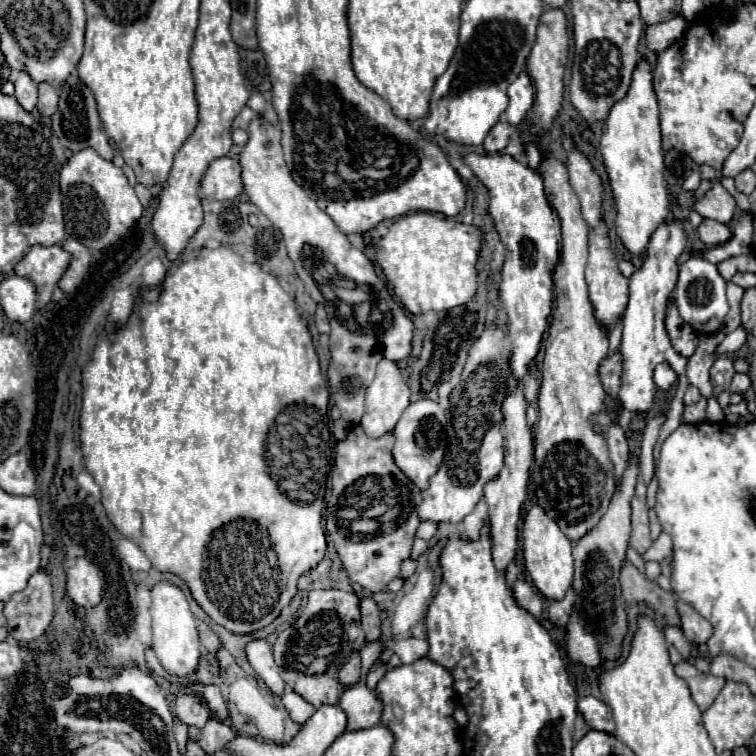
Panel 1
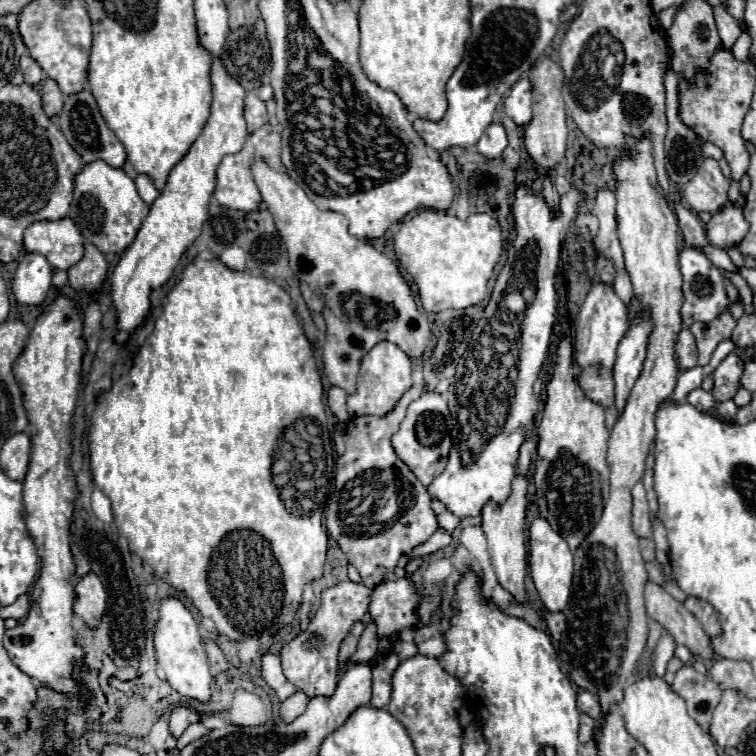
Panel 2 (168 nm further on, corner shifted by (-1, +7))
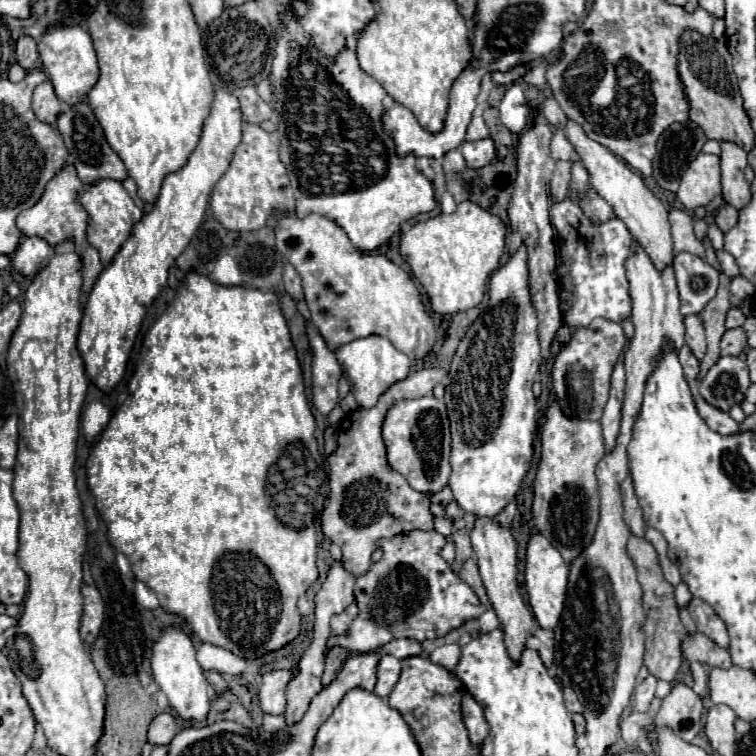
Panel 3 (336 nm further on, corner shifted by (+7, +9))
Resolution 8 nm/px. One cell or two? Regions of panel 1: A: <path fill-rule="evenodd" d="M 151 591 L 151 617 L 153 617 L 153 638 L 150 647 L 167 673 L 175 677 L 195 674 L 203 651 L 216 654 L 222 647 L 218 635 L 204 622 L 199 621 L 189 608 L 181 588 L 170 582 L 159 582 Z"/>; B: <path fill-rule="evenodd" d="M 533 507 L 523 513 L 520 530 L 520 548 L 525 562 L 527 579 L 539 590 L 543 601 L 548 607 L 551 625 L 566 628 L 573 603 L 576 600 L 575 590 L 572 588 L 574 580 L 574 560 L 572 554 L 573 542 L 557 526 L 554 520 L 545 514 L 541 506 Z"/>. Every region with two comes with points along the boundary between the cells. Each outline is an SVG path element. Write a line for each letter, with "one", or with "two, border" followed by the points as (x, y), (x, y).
A: two, border (199, 621), (197, 623), (197, 633), (203, 650)
B: two, border (571, 587), (562, 598), (558, 600), (549, 599), (546, 602)

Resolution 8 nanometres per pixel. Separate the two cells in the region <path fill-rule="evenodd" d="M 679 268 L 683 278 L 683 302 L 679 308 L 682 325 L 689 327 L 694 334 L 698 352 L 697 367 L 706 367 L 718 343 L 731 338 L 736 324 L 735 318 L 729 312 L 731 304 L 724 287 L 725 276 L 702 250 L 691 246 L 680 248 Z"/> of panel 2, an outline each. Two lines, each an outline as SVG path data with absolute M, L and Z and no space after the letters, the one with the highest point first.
M682 246L679 251L679 268L682 274L682 307L679 308L682 325L709 323L718 319L723 312L729 311L730 300L725 287L725 276L721 270L705 256L702 250L691 246Z
M726 311L712 322L694 323L689 326L697 346L697 367L706 367L710 363L718 343L731 338L735 324L736 321L732 318L731 312Z

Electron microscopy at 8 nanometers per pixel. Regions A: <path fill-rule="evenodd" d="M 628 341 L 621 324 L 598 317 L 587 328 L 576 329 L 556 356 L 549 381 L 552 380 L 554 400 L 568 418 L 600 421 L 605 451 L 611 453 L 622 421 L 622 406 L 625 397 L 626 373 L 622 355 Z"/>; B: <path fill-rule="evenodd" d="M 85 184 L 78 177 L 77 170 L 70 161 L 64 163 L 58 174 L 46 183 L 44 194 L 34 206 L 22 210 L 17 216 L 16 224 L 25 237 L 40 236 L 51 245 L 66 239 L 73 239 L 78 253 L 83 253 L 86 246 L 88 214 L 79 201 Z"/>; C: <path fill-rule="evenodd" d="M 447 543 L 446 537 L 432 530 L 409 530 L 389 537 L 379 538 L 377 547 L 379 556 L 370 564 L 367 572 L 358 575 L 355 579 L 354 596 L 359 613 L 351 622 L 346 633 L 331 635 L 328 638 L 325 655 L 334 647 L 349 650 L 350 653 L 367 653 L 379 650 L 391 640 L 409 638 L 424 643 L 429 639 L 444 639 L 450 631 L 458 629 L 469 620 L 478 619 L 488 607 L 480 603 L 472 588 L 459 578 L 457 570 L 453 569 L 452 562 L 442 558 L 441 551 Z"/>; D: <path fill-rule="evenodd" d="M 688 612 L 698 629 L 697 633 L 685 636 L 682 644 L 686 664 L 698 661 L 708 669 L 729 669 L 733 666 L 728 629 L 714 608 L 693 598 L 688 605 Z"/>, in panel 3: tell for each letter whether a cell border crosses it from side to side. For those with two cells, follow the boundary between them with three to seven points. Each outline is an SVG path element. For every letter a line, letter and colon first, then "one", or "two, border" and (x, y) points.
A: two, border (621, 360), (614, 366), (611, 373), (608, 398), (602, 410), (600, 420)
B: one
C: one
D: two, border (697, 632), (703, 633), (718, 645), (728, 649)

